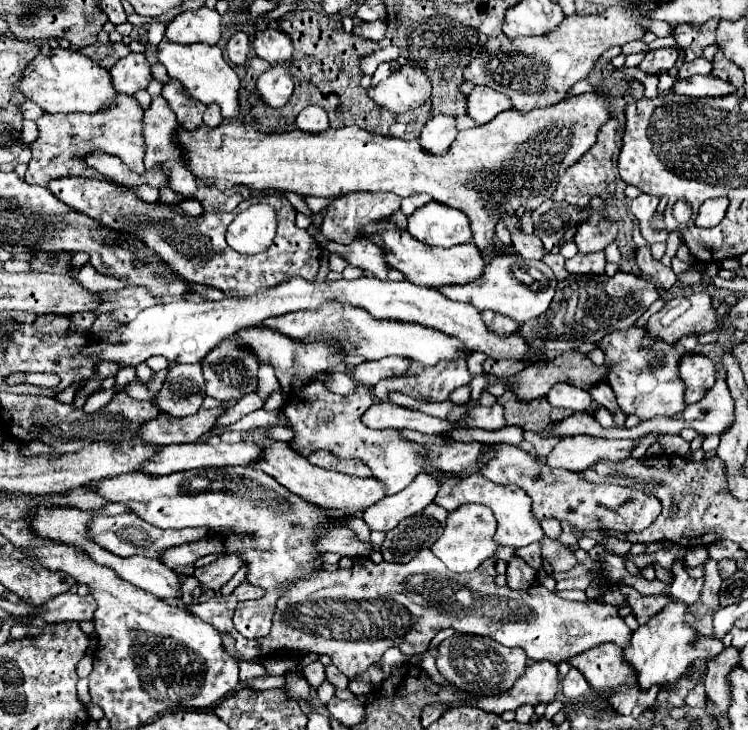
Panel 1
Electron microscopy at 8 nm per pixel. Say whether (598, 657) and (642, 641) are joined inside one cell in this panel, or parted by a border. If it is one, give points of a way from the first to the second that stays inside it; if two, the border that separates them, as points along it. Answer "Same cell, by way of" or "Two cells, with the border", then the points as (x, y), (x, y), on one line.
Two cells, with the border (622, 649), (623, 658), (635, 671), (638, 685), (642, 689), (649, 689), (659, 685), (661, 689)

